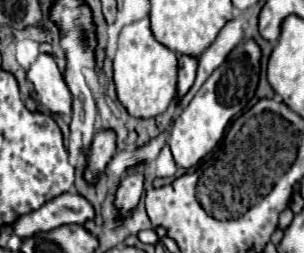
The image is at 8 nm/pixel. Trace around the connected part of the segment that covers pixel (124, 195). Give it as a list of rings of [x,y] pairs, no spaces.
[[[133,168],[123,176],[123,180],[117,188],[117,202],[115,204],[123,216],[127,216],[129,210],[133,210],[137,206],[141,194],[143,194],[143,174],[139,172],[139,168]]]

